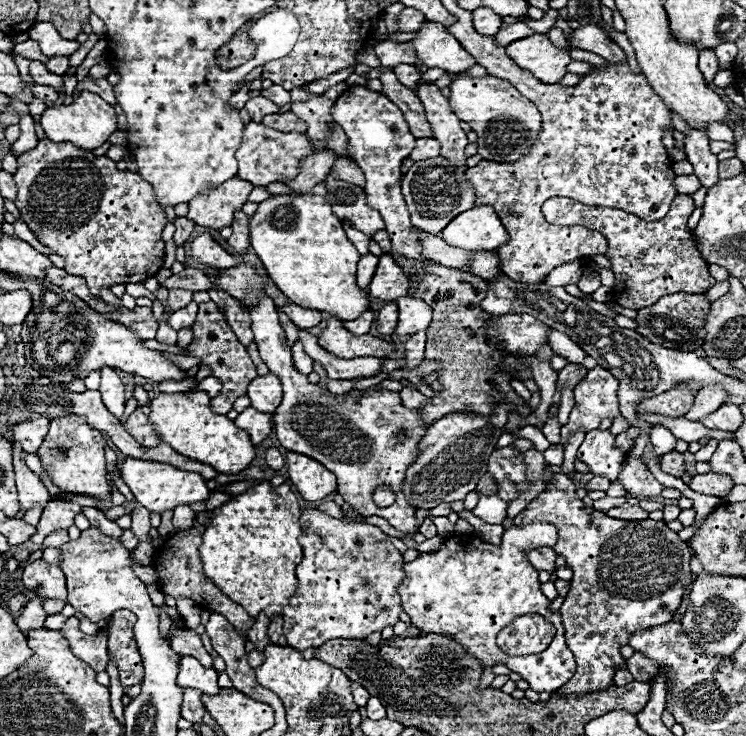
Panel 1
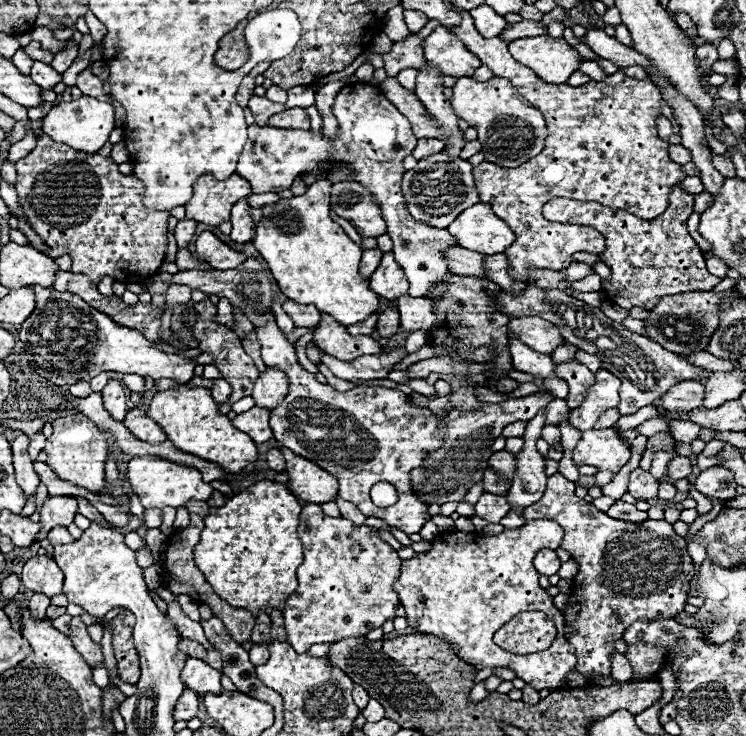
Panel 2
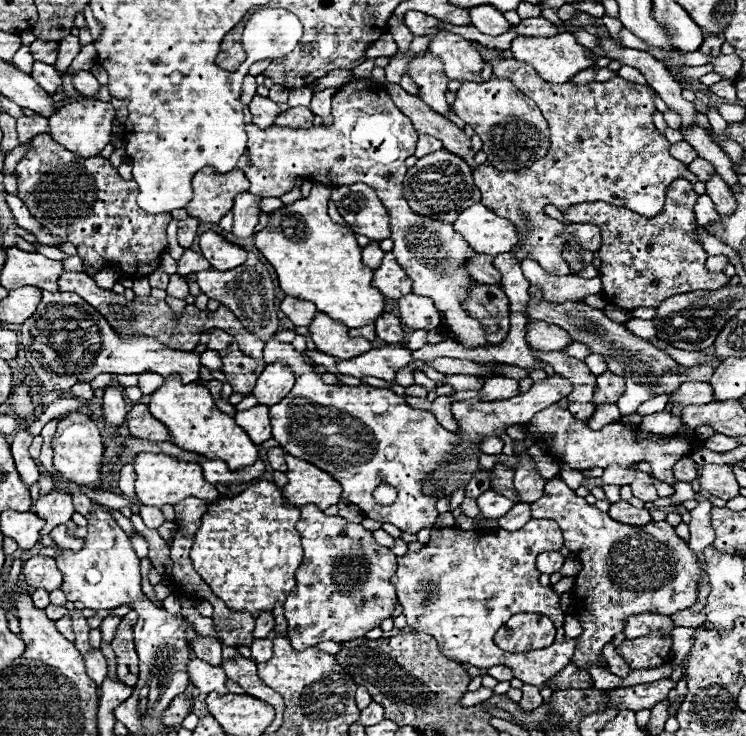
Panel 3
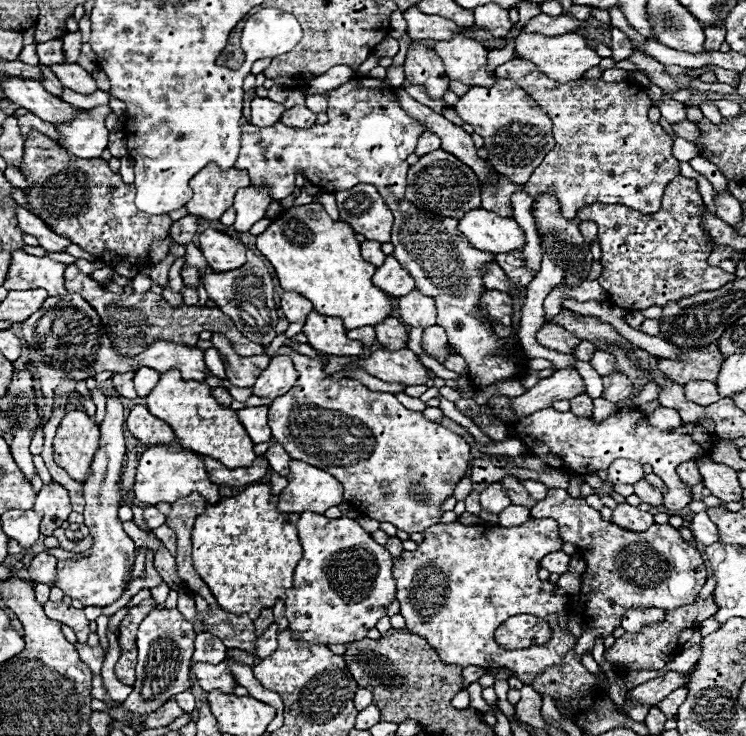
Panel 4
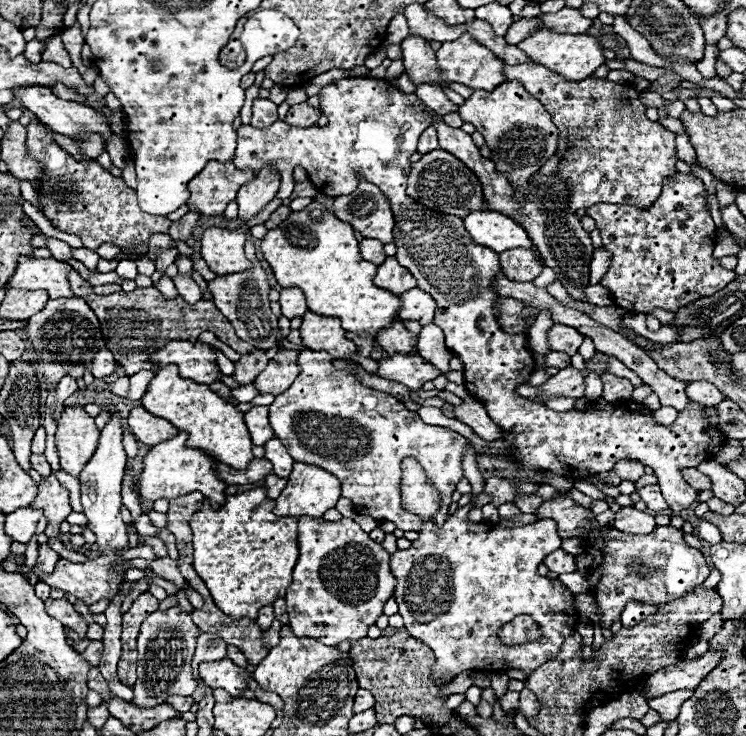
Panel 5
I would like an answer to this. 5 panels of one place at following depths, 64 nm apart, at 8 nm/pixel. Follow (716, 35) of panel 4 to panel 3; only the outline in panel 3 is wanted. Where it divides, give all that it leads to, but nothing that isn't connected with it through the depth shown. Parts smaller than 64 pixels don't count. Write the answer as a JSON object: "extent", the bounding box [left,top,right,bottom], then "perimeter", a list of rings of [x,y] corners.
{"extent":[698,36,724,56],"perimeter":[[[708,36],[708,38],[704,38],[704,42],[698,50],[702,54],[708,54],[708,56],[718,56],[722,42],[724,42],[724,36]]]}

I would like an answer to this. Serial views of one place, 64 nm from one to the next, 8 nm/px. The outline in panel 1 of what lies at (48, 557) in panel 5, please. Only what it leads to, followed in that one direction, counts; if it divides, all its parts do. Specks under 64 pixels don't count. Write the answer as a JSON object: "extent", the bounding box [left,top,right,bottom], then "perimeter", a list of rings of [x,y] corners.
{"extent":[22,560,68,602],"perimeter":[[[36,560],[24,568],[22,582],[28,590],[32,590],[34,594],[42,598],[56,598],[64,602],[68,598],[66,580],[64,580],[62,570],[58,566],[48,566],[42,560]]]}

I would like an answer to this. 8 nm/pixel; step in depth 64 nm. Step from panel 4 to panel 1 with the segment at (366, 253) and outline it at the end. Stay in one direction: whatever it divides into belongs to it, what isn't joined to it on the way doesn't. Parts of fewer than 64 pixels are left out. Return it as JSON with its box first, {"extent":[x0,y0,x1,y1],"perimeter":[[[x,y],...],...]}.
{"extent":[356,254,378,290],"perimeter":[[[366,254],[360,258],[358,262],[358,274],[356,274],[356,284],[360,290],[366,290],[372,276],[374,276],[374,270],[376,270],[376,264],[378,264],[378,256],[374,254]]]}

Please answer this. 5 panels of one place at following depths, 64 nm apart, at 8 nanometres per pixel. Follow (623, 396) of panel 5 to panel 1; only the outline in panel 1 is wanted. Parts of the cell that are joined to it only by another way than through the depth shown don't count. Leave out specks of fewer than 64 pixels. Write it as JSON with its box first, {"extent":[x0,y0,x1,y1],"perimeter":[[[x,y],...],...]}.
{"extent":[558,368,618,446],"perimeter":[[[592,368],[588,370],[586,378],[574,388],[574,408],[570,412],[570,420],[566,426],[560,428],[558,446],[566,446],[568,438],[576,430],[594,430],[604,418],[618,418],[618,380],[606,368]]]}

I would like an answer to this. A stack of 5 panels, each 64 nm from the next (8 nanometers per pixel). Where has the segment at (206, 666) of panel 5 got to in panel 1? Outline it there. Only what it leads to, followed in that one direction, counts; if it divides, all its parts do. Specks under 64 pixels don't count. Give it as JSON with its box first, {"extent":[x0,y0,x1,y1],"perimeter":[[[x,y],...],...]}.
{"extent":[176,656,218,694],"perimeter":[[[182,656],[180,658],[180,672],[176,678],[180,688],[196,688],[202,694],[216,694],[218,688],[218,672],[212,668],[204,668],[196,658]]]}

